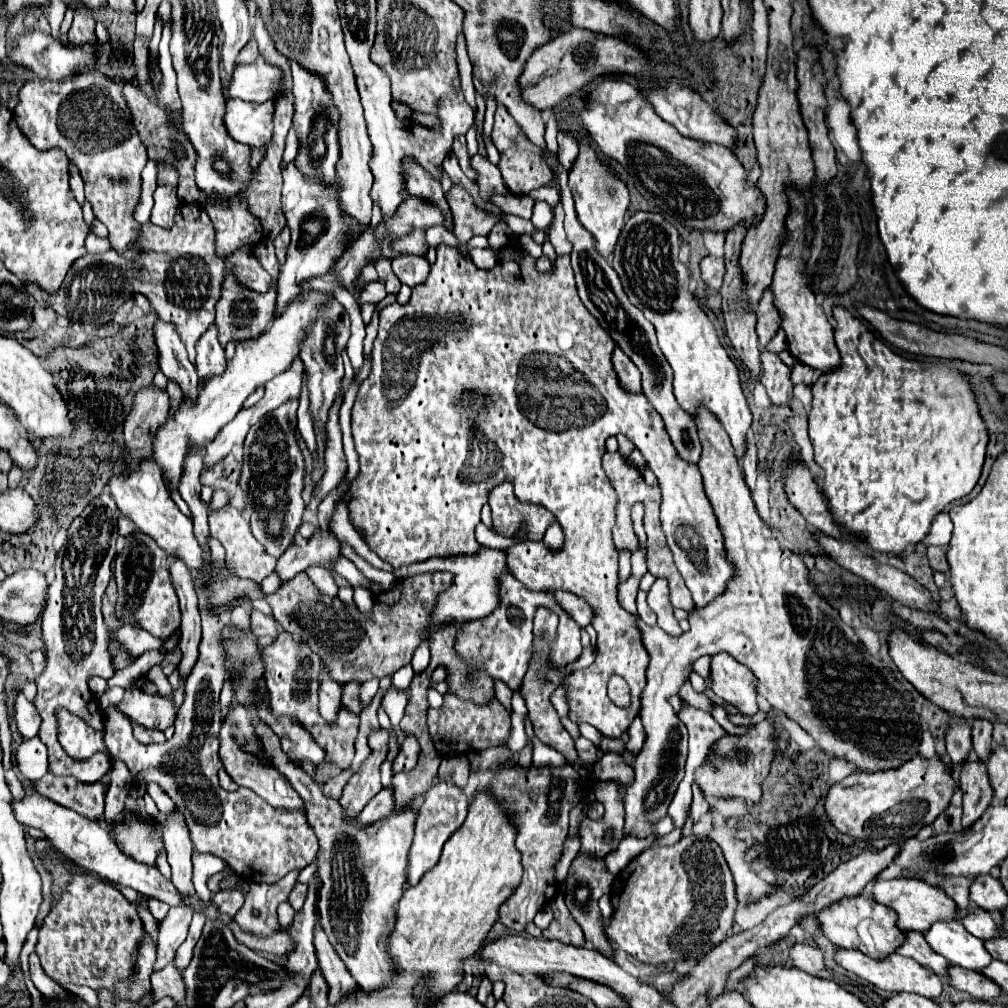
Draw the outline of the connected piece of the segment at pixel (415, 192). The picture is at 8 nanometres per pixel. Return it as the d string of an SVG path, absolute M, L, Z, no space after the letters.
M405 158L401 160L401 166L405 168L405 178L407 178L405 188L411 196L425 196L437 204L449 206L441 184L435 178L431 178L419 162L413 162L413 158Z

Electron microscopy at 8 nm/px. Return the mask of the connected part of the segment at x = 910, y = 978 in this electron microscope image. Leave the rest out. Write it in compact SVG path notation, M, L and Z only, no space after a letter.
M841 948L835 954L835 960L843 968L847 968L849 972L861 976L863 980L867 980L867 982L871 982L877 988L887 990L887 992L913 992L913 994L921 994L927 998L937 998L943 992L943 982L935 972L929 972L929 968L921 968L921 964L917 964L917 962L913 962L901 954L889 956L889 960L873 960L867 954L861 954L857 950L843 950Z

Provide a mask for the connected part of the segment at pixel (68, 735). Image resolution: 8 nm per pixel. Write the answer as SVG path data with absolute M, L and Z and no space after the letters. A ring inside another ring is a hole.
M65 710L57 712L57 718L61 720L59 740L61 740L61 746L65 748L65 752L69 756L73 756L75 760L85 760L85 758L93 756L97 750L105 752L105 746L101 748L101 744L97 744L97 740L101 742L103 732L93 730L81 718L77 718Z

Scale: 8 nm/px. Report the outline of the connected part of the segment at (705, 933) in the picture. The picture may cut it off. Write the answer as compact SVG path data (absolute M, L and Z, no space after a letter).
M685 836L673 846L651 846L615 876L613 918L607 936L647 964L699 960L727 938L737 908L735 884L721 848L713 840Z

